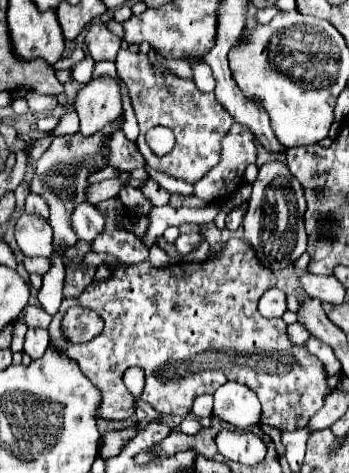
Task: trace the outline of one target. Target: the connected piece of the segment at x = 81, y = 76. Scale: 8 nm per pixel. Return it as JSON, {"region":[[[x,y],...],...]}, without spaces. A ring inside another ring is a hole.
{"region":[[[86,54],[84,60],[76,62],[76,64],[70,68],[70,72],[72,72],[72,78],[74,78],[74,80],[86,84],[86,82],[92,80],[92,68],[94,68],[94,62],[92,62],[92,58]]]}

